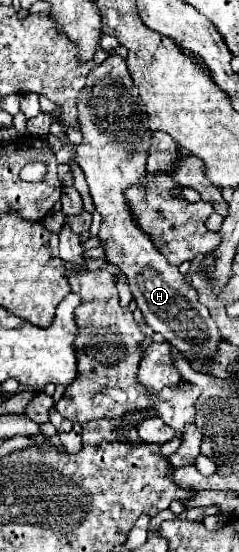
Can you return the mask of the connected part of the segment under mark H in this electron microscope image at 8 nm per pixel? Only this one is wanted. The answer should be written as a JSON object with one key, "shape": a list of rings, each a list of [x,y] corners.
{"shape":[[[108,55],[104,63],[88,73],[84,89],[76,99],[82,143],[76,147],[76,161],[82,167],[92,201],[102,215],[100,239],[104,241],[106,259],[120,267],[128,277],[130,291],[142,311],[146,323],[168,339],[192,365],[202,371],[202,363],[210,359],[220,343],[218,325],[214,325],[208,309],[198,303],[196,289],[186,281],[178,267],[170,265],[164,255],[152,245],[150,237],[134,225],[124,199],[124,189],[138,185],[146,173],[146,157],[150,147],[150,129],[146,125],[144,103],[134,89],[126,61],[118,55]]]}

